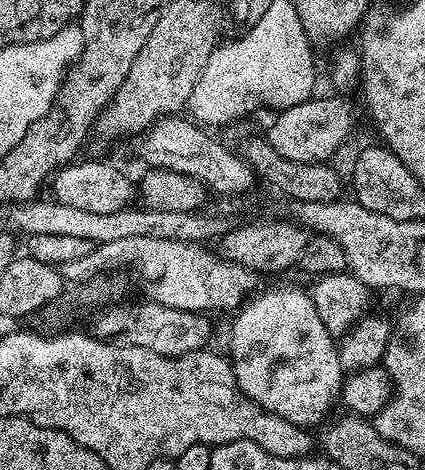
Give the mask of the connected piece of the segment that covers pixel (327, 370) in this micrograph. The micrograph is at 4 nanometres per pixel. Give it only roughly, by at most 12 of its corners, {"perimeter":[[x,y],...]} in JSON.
{"perimeter":[[312,297],[236,311],[237,386],[268,414],[320,427],[338,405],[338,343]]}

